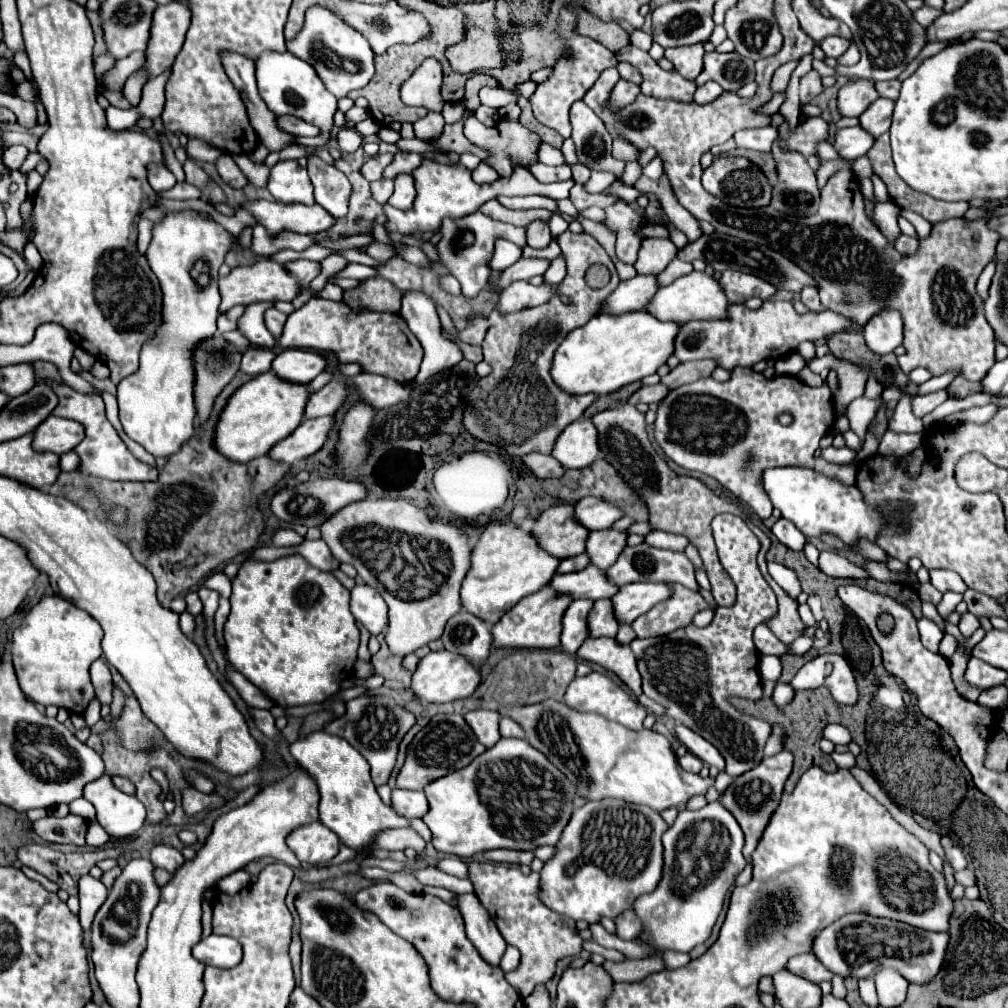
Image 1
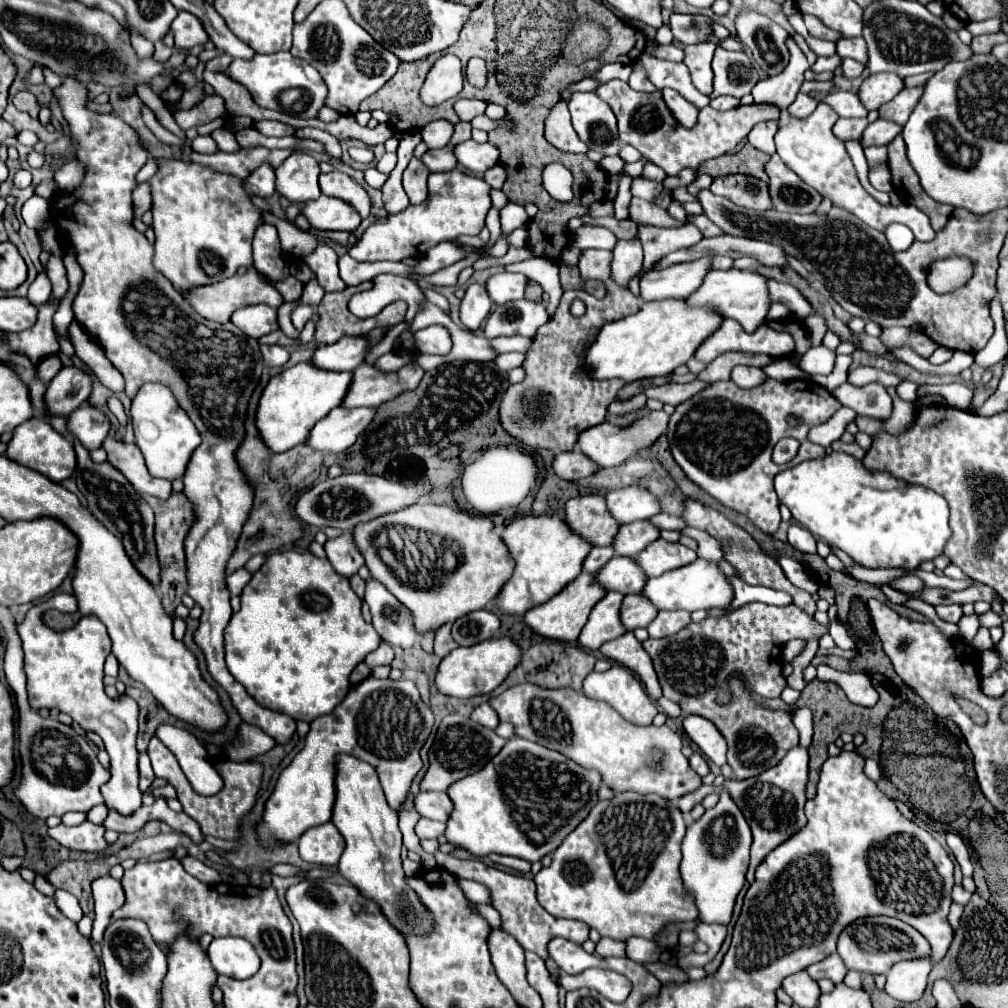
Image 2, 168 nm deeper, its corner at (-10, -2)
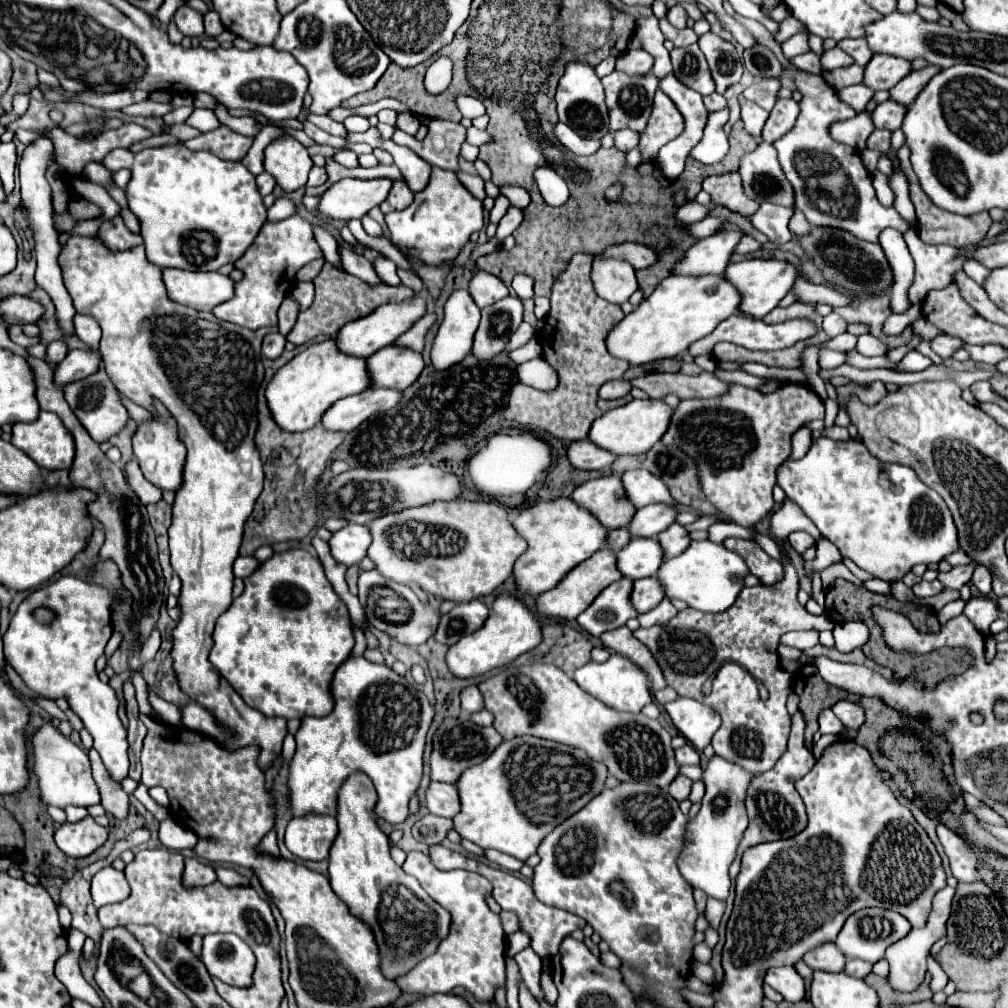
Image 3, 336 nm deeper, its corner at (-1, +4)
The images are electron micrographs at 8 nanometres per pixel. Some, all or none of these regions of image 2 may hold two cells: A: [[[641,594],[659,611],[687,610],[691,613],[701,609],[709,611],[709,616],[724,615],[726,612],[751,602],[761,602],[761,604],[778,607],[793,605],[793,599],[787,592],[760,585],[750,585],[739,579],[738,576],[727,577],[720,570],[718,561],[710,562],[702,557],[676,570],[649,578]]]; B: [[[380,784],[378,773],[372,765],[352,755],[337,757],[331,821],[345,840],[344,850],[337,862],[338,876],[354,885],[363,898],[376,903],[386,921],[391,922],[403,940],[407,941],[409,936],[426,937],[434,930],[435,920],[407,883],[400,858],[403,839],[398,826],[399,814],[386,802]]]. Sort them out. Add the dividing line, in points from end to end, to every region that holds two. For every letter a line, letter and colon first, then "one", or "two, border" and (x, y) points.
A: two, border (729, 577), (733, 590), (729, 605), (709, 611)
B: one

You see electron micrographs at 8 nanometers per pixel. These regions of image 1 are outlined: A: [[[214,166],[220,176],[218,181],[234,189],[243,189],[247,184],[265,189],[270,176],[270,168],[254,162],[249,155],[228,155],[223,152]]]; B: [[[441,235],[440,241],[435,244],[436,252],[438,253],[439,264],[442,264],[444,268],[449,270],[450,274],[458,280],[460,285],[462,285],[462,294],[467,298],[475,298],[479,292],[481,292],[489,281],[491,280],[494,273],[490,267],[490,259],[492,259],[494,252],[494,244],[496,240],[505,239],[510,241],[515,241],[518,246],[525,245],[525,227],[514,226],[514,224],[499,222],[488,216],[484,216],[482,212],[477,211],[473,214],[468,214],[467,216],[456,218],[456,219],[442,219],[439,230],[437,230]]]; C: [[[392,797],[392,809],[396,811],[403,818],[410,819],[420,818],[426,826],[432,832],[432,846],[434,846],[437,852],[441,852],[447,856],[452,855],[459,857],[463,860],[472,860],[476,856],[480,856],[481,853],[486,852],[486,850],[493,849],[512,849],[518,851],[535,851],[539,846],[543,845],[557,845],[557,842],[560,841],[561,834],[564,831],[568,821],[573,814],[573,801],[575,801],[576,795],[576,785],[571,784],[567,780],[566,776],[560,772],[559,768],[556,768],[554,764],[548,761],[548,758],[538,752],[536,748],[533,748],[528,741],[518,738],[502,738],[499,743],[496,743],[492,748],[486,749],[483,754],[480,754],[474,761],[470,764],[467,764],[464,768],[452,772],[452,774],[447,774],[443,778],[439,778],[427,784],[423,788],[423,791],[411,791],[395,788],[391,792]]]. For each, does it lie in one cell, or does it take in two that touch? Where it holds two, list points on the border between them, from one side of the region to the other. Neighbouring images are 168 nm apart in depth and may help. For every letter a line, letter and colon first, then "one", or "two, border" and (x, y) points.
A: two, border (232, 155), (233, 161), (249, 183)
B: one
C: two, border (423, 791), (428, 806), (421, 819)

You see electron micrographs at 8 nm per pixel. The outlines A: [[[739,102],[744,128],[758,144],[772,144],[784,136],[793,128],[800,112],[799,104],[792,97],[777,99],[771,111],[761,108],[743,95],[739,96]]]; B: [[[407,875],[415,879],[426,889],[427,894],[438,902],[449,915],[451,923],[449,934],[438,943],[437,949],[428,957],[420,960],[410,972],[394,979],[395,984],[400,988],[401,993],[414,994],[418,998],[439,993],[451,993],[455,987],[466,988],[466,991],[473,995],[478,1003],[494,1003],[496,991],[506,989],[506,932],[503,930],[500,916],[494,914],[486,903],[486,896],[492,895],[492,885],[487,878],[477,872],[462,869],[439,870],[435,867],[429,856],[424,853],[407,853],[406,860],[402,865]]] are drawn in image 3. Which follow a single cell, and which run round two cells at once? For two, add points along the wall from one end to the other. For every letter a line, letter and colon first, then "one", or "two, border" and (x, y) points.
A: two, border (770, 111), (761, 132), (764, 142)
B: one

